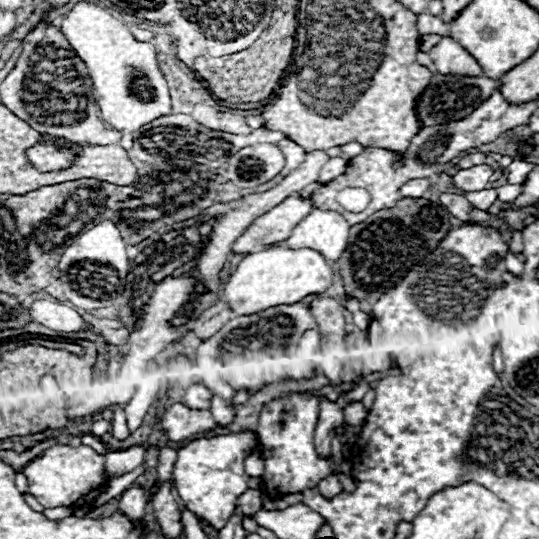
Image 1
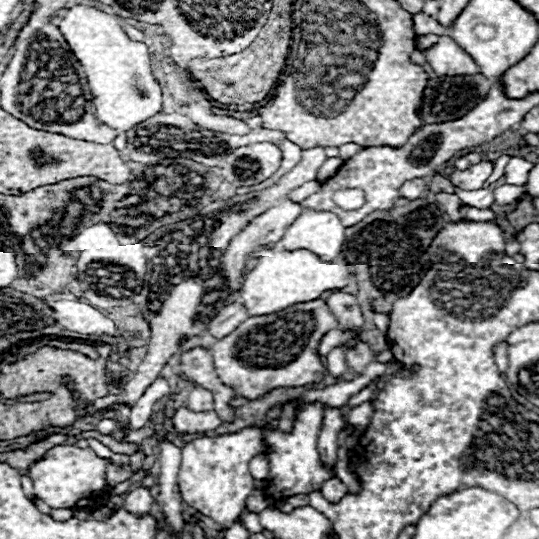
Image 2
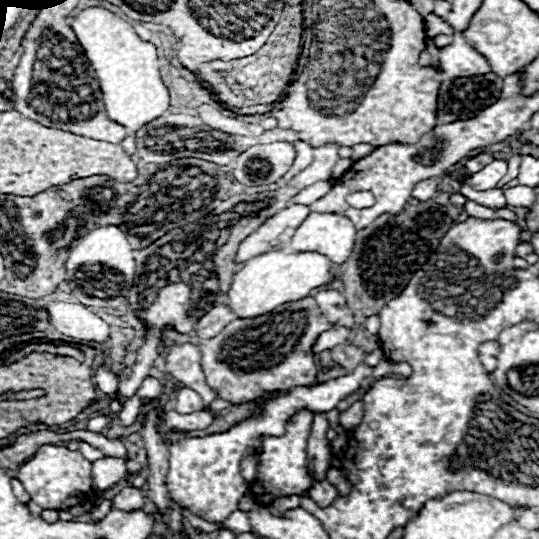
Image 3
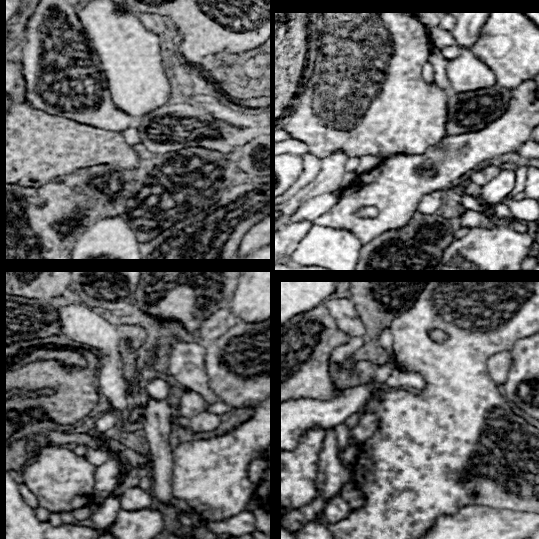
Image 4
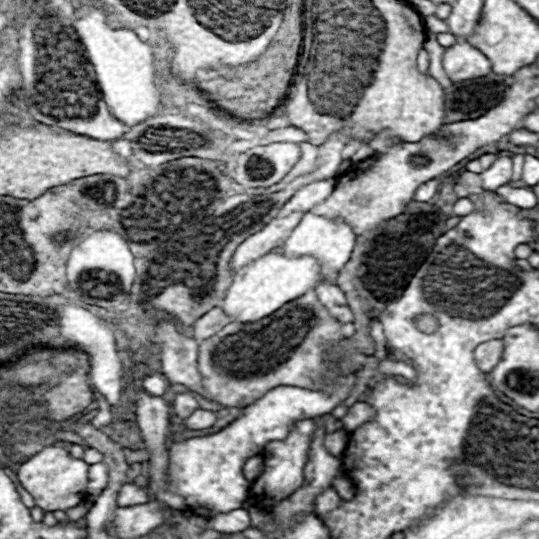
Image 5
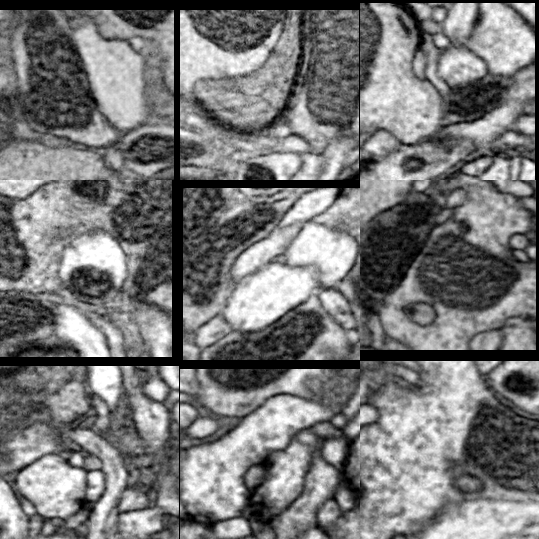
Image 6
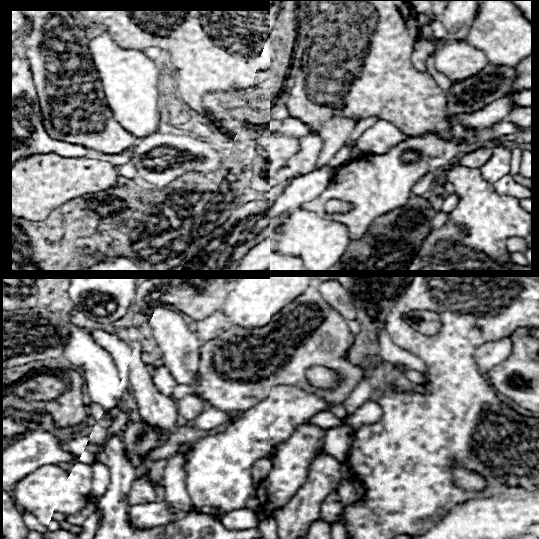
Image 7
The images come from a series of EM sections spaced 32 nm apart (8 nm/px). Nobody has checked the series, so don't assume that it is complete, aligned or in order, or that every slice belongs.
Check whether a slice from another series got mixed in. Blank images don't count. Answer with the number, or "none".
none

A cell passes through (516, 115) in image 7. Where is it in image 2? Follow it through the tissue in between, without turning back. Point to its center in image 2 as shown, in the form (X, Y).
(534, 119)

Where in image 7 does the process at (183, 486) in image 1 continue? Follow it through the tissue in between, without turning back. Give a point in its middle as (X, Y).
(218, 476)

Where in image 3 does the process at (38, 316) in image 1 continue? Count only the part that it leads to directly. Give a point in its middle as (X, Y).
(73, 320)

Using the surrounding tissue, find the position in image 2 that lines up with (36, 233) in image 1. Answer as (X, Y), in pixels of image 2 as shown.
(32, 232)

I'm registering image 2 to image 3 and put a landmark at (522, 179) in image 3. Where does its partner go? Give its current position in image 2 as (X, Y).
(511, 179)

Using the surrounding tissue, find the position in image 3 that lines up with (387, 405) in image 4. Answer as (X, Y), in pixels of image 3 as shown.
(376, 393)

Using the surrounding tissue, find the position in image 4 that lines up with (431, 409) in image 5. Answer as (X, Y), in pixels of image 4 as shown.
(442, 421)

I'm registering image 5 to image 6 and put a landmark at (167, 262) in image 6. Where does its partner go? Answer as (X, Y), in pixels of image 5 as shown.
(175, 265)

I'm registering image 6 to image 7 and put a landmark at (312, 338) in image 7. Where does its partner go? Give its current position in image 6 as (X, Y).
(313, 346)

